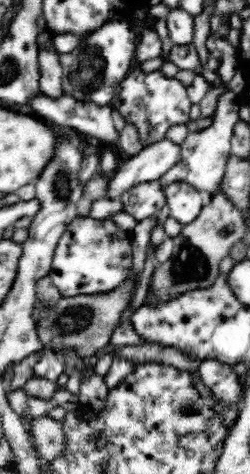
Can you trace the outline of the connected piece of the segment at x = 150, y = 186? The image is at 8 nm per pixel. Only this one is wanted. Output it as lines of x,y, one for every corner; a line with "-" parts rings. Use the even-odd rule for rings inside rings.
157,180
139,183
127,188
116,200
123,207
121,211
131,215
135,221
139,222
165,206
164,188

